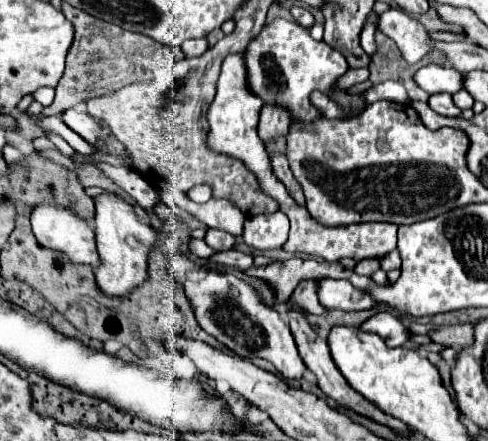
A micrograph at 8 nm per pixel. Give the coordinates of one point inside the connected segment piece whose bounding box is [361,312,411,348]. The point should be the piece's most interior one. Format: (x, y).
(395, 333)

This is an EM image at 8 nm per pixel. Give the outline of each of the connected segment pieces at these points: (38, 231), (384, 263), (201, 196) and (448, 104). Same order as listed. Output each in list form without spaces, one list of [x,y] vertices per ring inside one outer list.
[[[39,206],[31,214],[31,226],[35,232],[35,238],[41,246],[61,250],[73,258],[73,262],[85,262],[89,266],[99,264],[99,254],[95,248],[95,232],[83,218],[77,218],[71,210],[59,208],[59,206]]]
[[[395,248],[393,252],[389,252],[389,256],[385,256],[385,258],[381,258],[381,268],[385,270],[385,272],[389,272],[389,270],[393,270],[393,268],[399,268],[401,266],[401,256],[399,256],[399,250]]]
[[[197,184],[187,192],[187,196],[195,202],[207,202],[211,198],[211,186],[209,184]]]
[[[435,94],[429,98],[429,106],[443,116],[461,116],[461,108],[453,104],[451,94]]]

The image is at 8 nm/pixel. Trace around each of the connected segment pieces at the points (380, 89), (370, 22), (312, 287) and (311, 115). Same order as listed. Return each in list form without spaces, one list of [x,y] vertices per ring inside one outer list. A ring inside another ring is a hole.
[[[386,81],[364,92],[365,108],[377,100],[407,104],[411,102],[406,89],[397,81]]]
[[[371,14],[367,18],[367,24],[365,24],[363,32],[361,32],[361,46],[365,50],[371,50],[373,44],[375,44],[375,30],[373,30],[375,28],[375,20],[377,20],[377,14]]]
[[[301,280],[291,296],[291,304],[299,306],[301,310],[305,310],[309,314],[327,312],[327,308],[317,298],[317,282],[315,280]]]
[[[277,18],[261,30],[261,34],[245,50],[245,60],[249,66],[249,88],[263,98],[263,102],[277,102],[289,108],[291,120],[313,122],[321,118],[319,110],[309,102],[313,90],[325,92],[329,98],[339,102],[345,112],[355,112],[363,108],[361,96],[349,96],[343,90],[333,90],[333,82],[347,70],[345,58],[337,54],[329,44],[315,42],[309,36],[309,30],[295,22]]]

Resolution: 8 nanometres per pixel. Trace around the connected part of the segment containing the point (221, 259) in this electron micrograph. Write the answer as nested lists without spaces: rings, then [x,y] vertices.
[[[229,250],[229,252],[219,252],[219,254],[211,256],[209,262],[239,268],[239,270],[247,270],[247,268],[253,266],[253,258],[255,258],[253,254],[245,254],[245,252],[239,252],[239,250]]]

